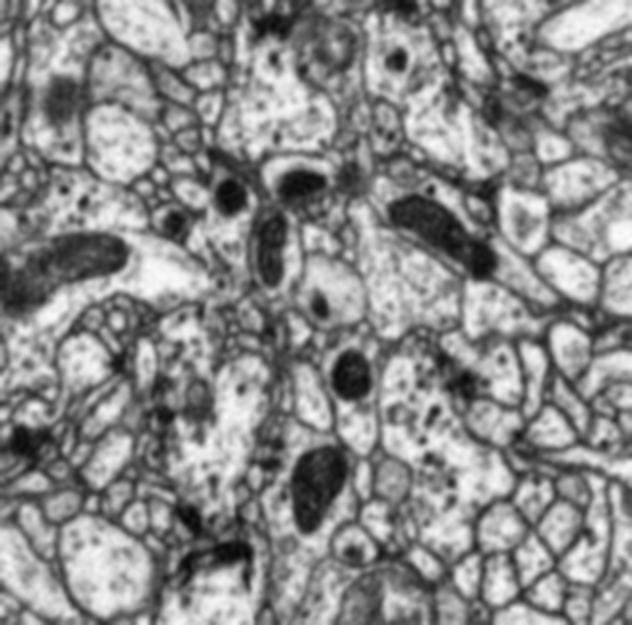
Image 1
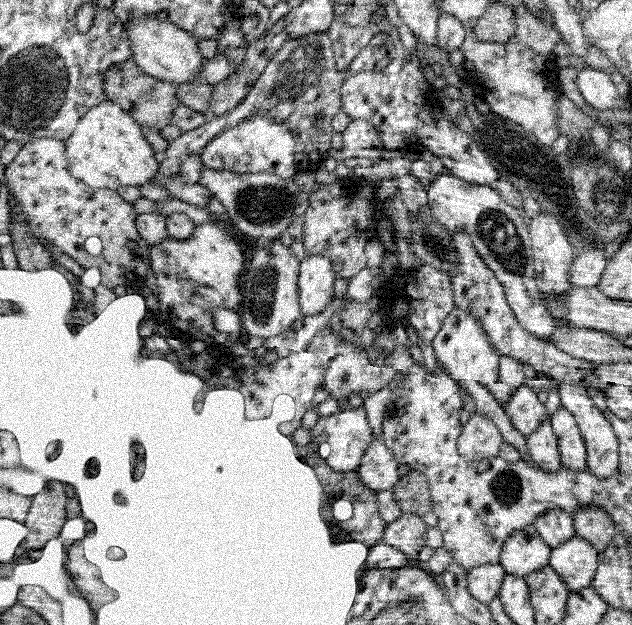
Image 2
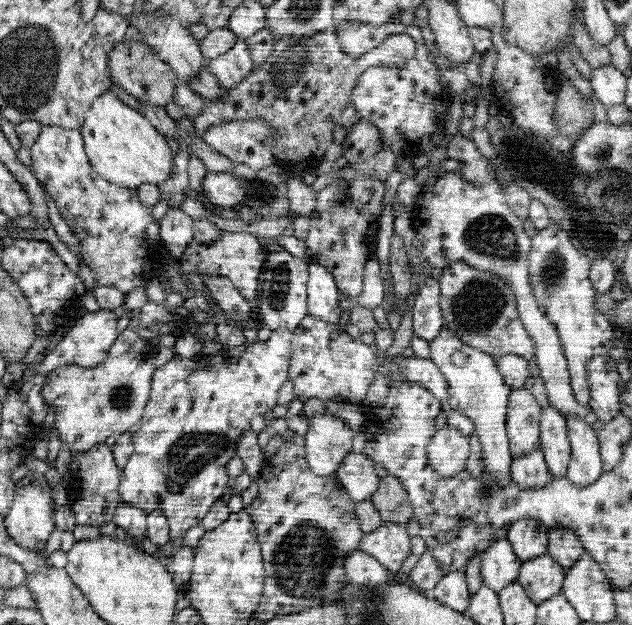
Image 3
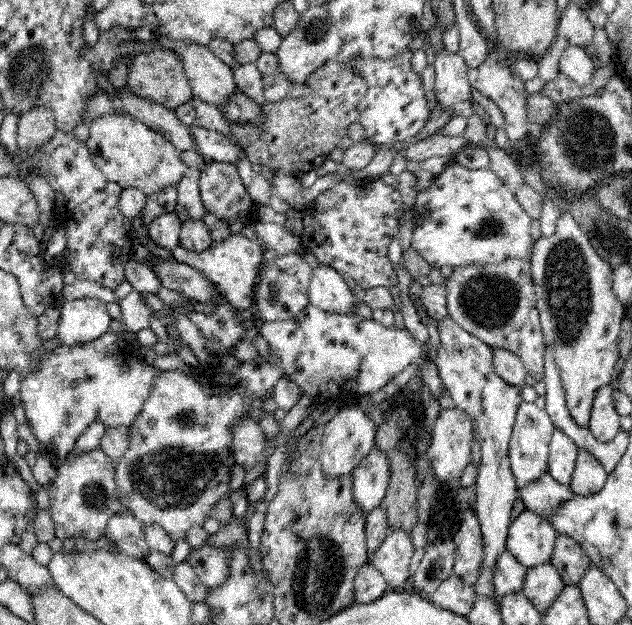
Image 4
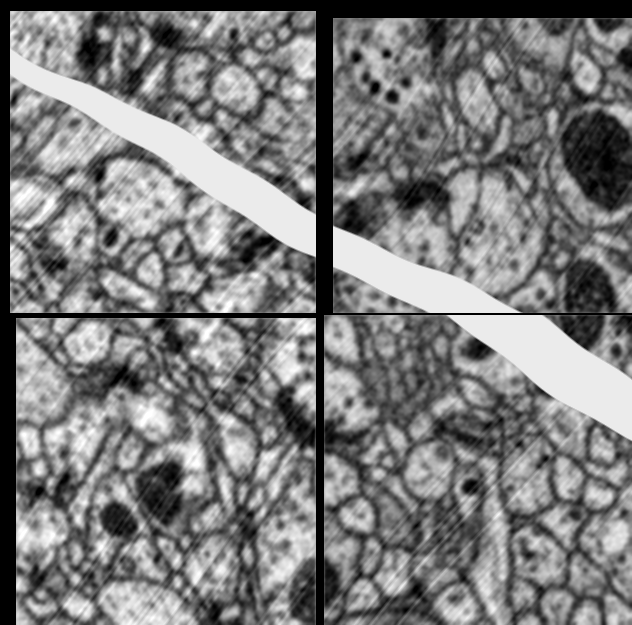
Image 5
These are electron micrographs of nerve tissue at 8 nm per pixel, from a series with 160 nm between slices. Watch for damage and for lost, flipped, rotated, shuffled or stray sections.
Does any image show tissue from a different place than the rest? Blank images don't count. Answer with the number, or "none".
none

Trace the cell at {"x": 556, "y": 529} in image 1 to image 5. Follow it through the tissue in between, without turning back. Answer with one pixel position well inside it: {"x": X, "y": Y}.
{"x": 557, "y": 604}

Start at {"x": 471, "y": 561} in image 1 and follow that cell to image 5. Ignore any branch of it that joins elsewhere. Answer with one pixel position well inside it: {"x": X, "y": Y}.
{"x": 457, "y": 609}

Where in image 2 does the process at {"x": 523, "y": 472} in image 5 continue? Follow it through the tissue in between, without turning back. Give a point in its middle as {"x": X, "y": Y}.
{"x": 525, "y": 410}

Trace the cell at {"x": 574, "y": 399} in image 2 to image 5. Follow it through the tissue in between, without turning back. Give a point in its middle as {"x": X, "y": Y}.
{"x": 599, "y": 495}

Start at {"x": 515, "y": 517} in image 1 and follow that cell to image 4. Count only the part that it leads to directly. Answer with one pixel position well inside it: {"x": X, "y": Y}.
{"x": 510, "y": 576}

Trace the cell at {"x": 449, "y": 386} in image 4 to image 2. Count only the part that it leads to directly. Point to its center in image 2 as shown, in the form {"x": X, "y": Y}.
{"x": 463, "y": 346}

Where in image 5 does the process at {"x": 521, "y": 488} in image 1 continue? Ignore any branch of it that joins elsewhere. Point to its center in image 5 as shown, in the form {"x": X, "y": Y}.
{"x": 538, "y": 558}

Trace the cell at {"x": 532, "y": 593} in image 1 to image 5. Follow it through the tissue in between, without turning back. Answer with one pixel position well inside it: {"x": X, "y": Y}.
{"x": 587, "y": 624}

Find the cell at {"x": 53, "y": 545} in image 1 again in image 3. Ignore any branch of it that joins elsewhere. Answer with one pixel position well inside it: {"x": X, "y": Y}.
{"x": 31, "y": 521}

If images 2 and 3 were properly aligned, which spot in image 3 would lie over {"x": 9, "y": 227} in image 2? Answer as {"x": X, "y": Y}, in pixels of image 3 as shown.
{"x": 41, "y": 232}

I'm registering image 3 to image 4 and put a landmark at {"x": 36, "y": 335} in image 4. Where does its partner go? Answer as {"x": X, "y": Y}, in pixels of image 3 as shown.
{"x": 49, "y": 342}

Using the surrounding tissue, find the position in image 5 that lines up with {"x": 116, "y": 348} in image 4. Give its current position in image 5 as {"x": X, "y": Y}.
{"x": 123, "y": 373}

